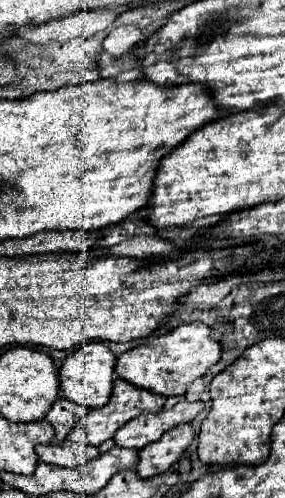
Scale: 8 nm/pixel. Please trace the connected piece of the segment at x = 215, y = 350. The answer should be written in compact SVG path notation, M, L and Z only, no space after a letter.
M189 322L189 324L179 324L171 332L157 336L151 344L135 346L121 354L115 364L115 374L139 388L163 394L163 396L173 396L173 394L185 394L189 384L197 378L203 376L221 356L221 346L219 342L211 340L211 328L201 324L201 322Z

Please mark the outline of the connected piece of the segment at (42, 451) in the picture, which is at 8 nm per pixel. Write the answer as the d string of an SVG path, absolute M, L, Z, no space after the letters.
M65 440L63 444L45 444L37 448L37 456L41 462L47 464L57 464L57 466L67 466L67 468L75 468L81 466L93 458L99 456L99 448L85 444L79 446L75 442Z

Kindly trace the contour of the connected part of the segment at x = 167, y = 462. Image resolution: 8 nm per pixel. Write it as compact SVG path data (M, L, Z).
M179 424L167 430L159 440L147 444L139 450L139 464L137 474L141 478L151 478L157 474L167 472L187 450L195 432L191 424Z

